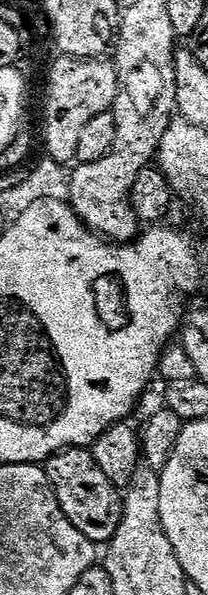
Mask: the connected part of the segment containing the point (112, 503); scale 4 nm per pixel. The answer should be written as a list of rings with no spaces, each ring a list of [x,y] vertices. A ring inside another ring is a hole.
[[[87,448],[60,450],[52,458],[47,459],[45,469],[65,516],[69,516],[73,525],[90,542],[96,544],[110,542],[117,528],[121,528],[123,494],[120,487],[111,483],[109,477],[101,472],[92,451]]]

